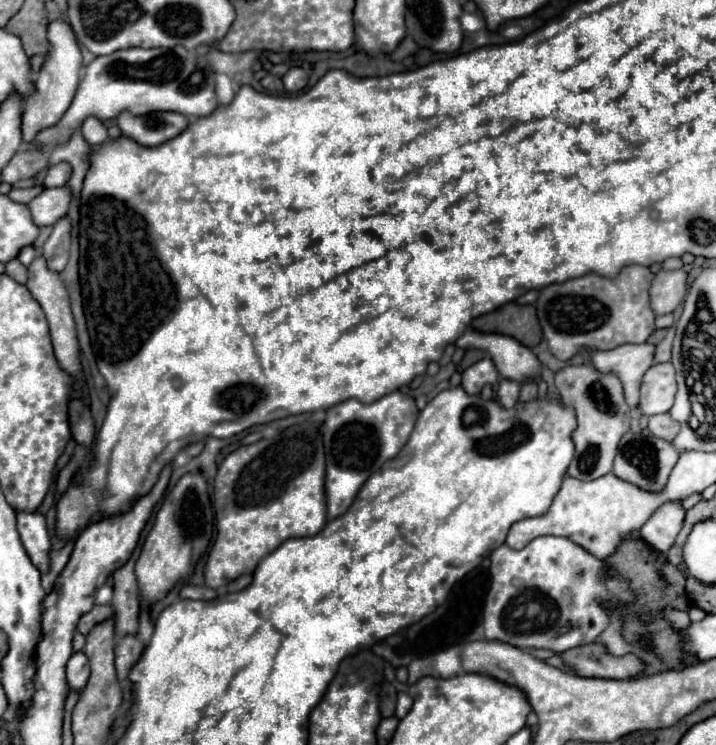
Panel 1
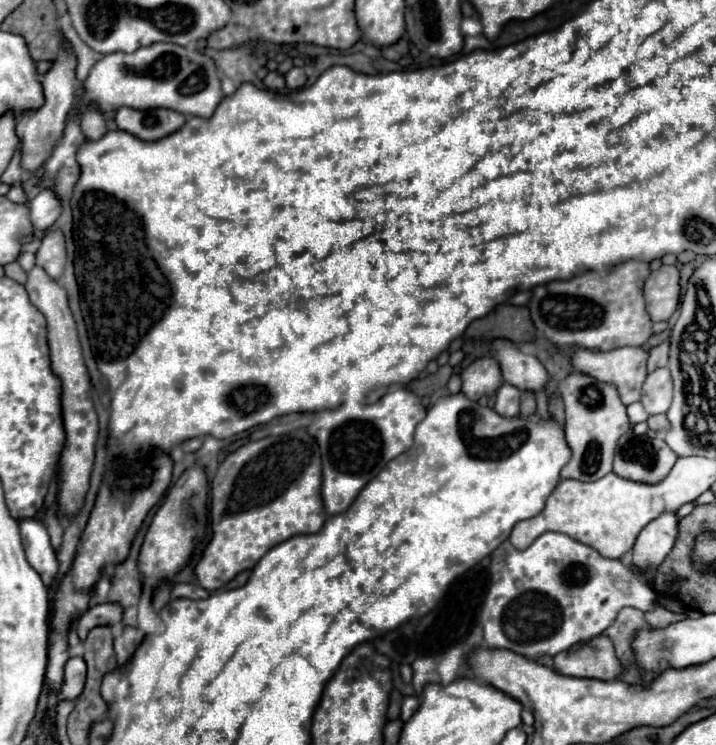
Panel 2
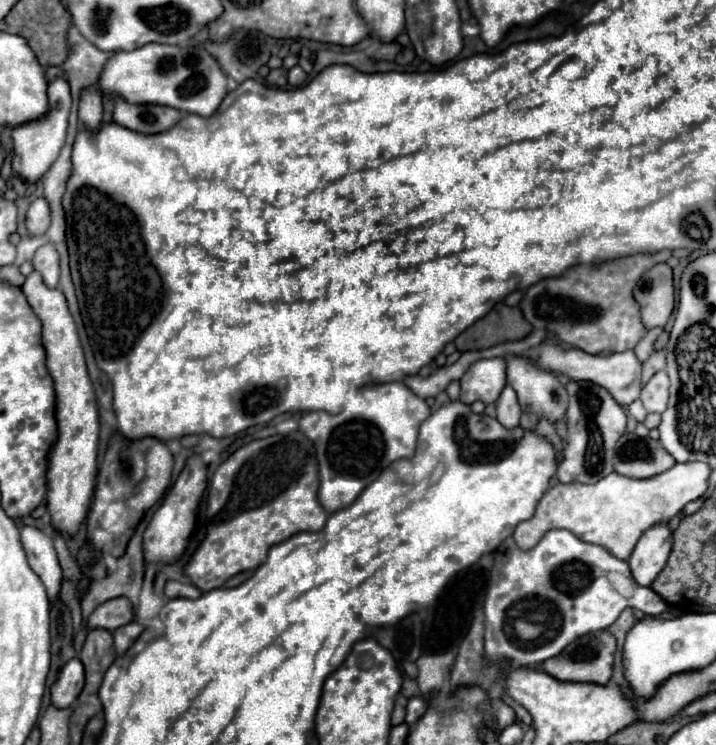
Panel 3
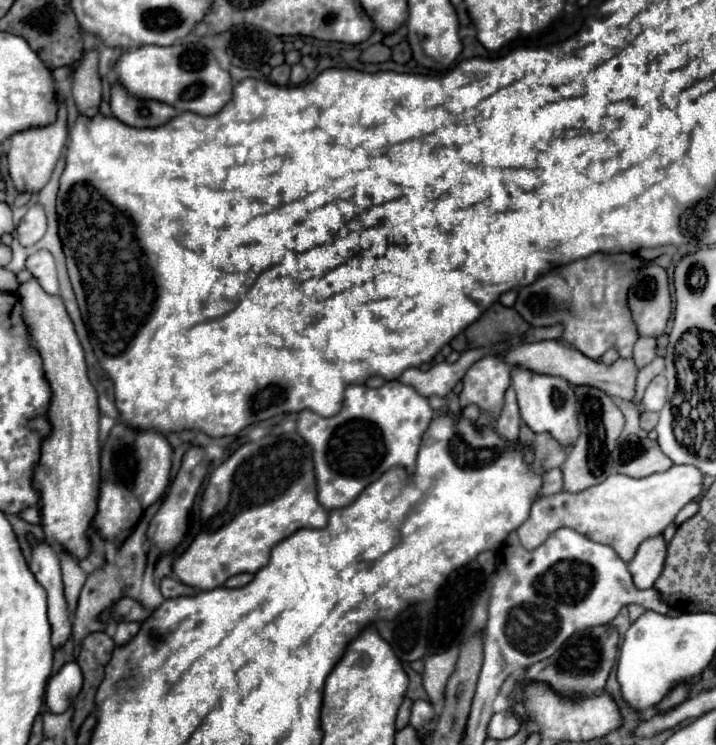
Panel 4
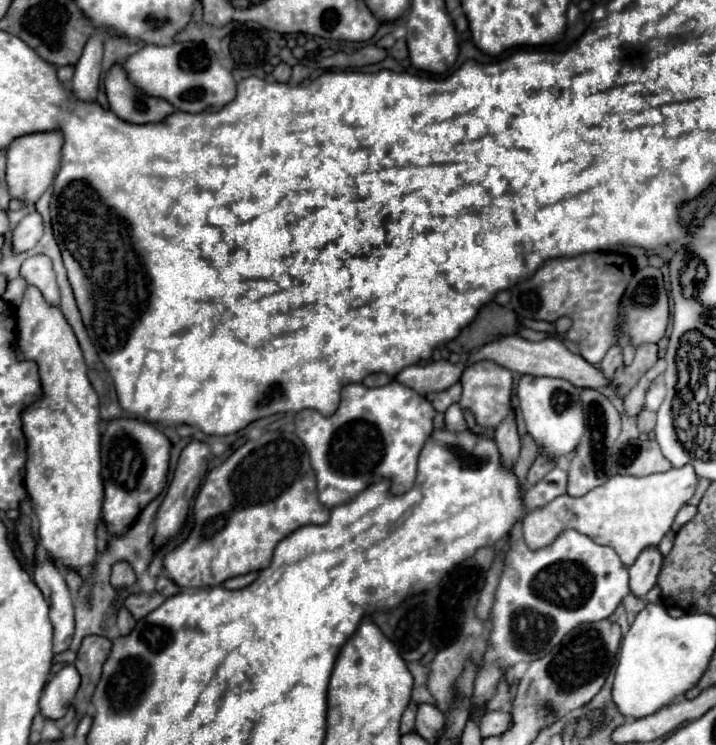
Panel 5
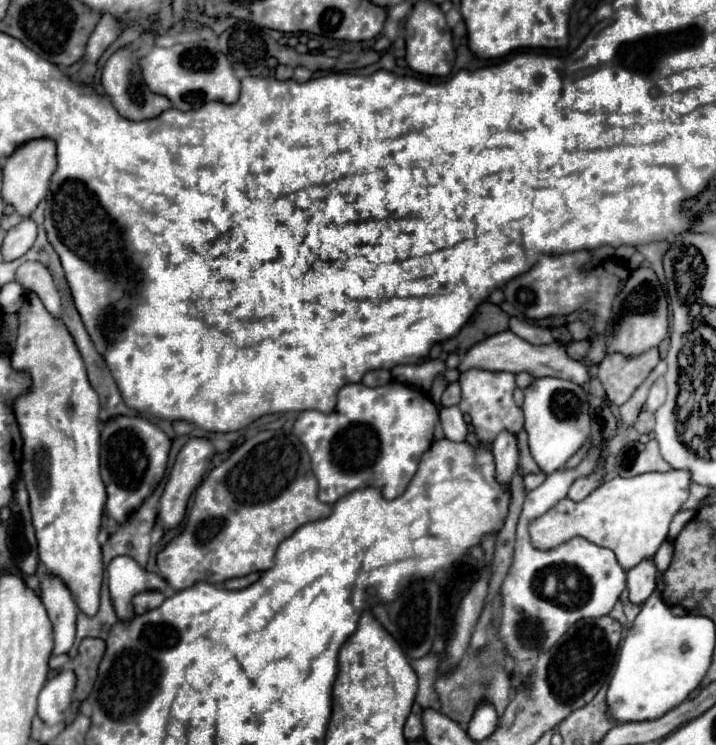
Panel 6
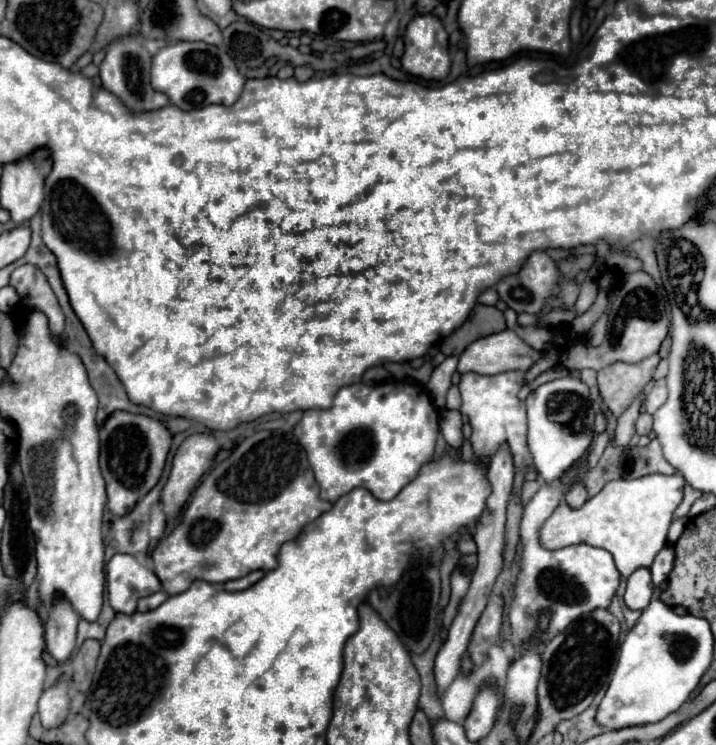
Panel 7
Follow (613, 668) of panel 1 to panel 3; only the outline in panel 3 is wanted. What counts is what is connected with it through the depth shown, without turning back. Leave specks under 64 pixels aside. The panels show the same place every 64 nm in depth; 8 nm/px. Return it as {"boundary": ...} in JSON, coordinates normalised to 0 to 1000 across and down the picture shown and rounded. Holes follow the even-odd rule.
{"boundary":[[[838,846],[821,854],[813,854],[810,859],[799,862],[788,875],[782,875],[774,883],[765,883],[754,899],[777,907],[779,913],[793,913],[793,915],[830,915],[830,918],[846,918],[855,907],[855,894],[858,894],[858,875],[860,875],[860,856],[849,846]]]}

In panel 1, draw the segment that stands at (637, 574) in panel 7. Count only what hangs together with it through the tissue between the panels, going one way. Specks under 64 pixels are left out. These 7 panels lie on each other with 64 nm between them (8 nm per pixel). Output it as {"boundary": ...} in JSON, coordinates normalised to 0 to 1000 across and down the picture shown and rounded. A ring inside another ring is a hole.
{"boundary":[[[941,671],[941,674],[927,674],[905,698],[902,703],[894,709],[894,719],[899,722],[899,728],[905,728],[913,738],[919,741],[930,741],[955,701],[955,682],[953,682],[953,671]]]}

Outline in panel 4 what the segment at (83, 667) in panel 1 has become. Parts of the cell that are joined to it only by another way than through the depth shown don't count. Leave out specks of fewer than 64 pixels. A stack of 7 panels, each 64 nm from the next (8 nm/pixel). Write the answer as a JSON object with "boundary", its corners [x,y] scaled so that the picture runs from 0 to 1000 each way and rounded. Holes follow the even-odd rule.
{"boundary":[[[95,889],[87,899],[70,910],[64,923],[64,948],[70,956],[89,956],[103,942],[115,923],[115,902],[106,889]]]}

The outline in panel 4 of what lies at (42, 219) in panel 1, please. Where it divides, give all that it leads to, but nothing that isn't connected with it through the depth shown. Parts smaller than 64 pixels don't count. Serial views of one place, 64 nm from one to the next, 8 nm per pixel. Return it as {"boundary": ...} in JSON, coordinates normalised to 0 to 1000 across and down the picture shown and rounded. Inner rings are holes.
{"boundary":[[[50,271],[39,279],[36,290],[22,306],[22,314],[34,330],[42,330],[42,328],[50,328],[61,317],[61,311],[64,311],[64,287],[61,287],[61,279]]]}

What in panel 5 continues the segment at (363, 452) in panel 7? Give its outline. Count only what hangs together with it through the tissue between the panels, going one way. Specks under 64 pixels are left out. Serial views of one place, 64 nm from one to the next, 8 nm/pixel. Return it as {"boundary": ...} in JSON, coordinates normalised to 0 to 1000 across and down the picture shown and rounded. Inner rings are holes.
{"boundary":[[[545,510],[531,521],[511,521],[508,515],[486,515],[478,521],[478,540],[466,558],[450,558],[441,550],[422,550],[413,556],[413,583],[425,593],[433,609],[436,628],[444,644],[444,668],[453,679],[466,682],[472,677],[489,674],[511,652],[531,647],[534,642],[547,644],[547,660],[561,663],[575,655],[581,642],[581,620],[592,591],[603,583],[603,564],[609,550],[603,542],[581,523]]]}

